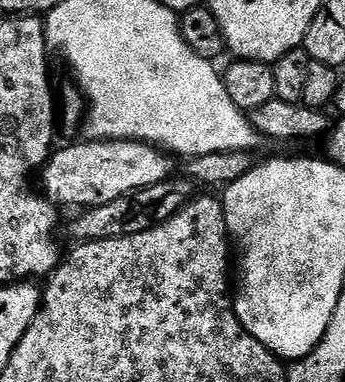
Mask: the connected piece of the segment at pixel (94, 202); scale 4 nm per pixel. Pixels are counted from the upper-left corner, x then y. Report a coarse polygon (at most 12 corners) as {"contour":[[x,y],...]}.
{"contour":[[146,141],[59,146],[42,189],[93,209],[173,176]]}

